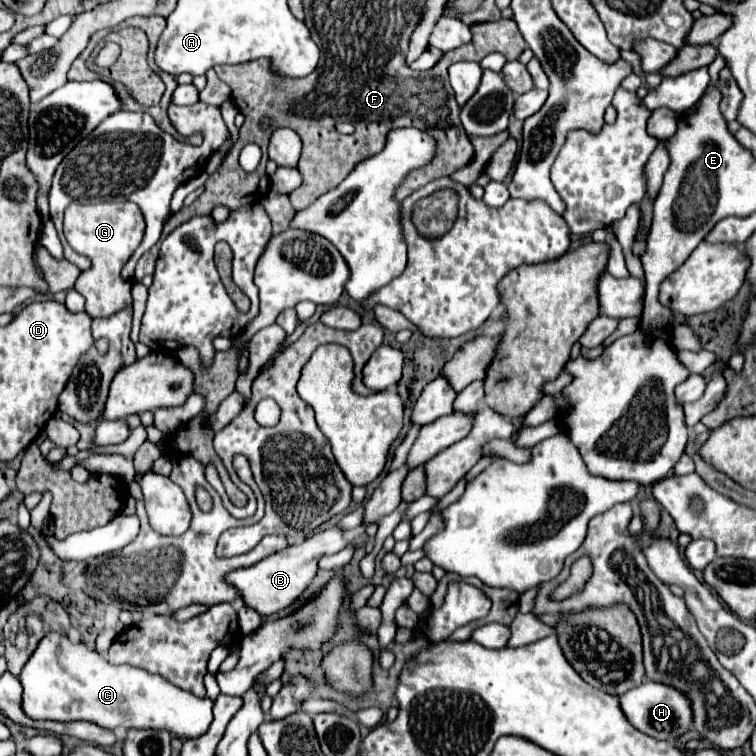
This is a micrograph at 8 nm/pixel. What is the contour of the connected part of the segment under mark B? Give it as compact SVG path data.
M334 526L330 530L306 538L298 546L288 546L288 550L282 550L280 554L272 554L272 558L264 558L264 562L258 562L256 566L228 574L228 582L232 582L240 590L240 596L248 608L254 608L260 616L270 616L292 604L304 592L308 582L314 578L318 570L318 560L322 556L336 554L346 546L348 540L344 538L344 530Z

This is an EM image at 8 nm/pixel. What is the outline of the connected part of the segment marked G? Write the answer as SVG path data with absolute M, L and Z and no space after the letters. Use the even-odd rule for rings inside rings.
M126 201L100 202L100 204L70 204L68 210L64 212L63 233L68 240L68 244L72 246L72 250L76 250L78 254L84 254L86 258L92 260L92 268L82 272L76 280L76 292L80 292L85 298L85 312L88 312L92 318L102 318L102 316L110 316L114 314L114 310L122 310L126 306L132 304L132 296L130 296L130 282L120 278L120 270L122 266L128 262L128 258L132 256L132 252L138 248L142 234L144 234L144 218L142 218L141 210L136 204Z

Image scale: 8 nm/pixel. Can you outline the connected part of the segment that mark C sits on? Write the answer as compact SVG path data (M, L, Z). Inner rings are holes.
M56 632L46 634L40 640L40 646L26 662L20 674L20 684L24 688L22 694L22 710L32 720L56 720L56 722L70 722L70 720L88 720L108 730L114 728L156 728L156 730L170 730L182 738L196 738L206 734L208 726L212 724L212 700L210 698L196 698L176 686L164 682L158 674L148 674L140 668L130 666L112 666L106 658L98 652L88 650L84 644L72 644L66 636Z

